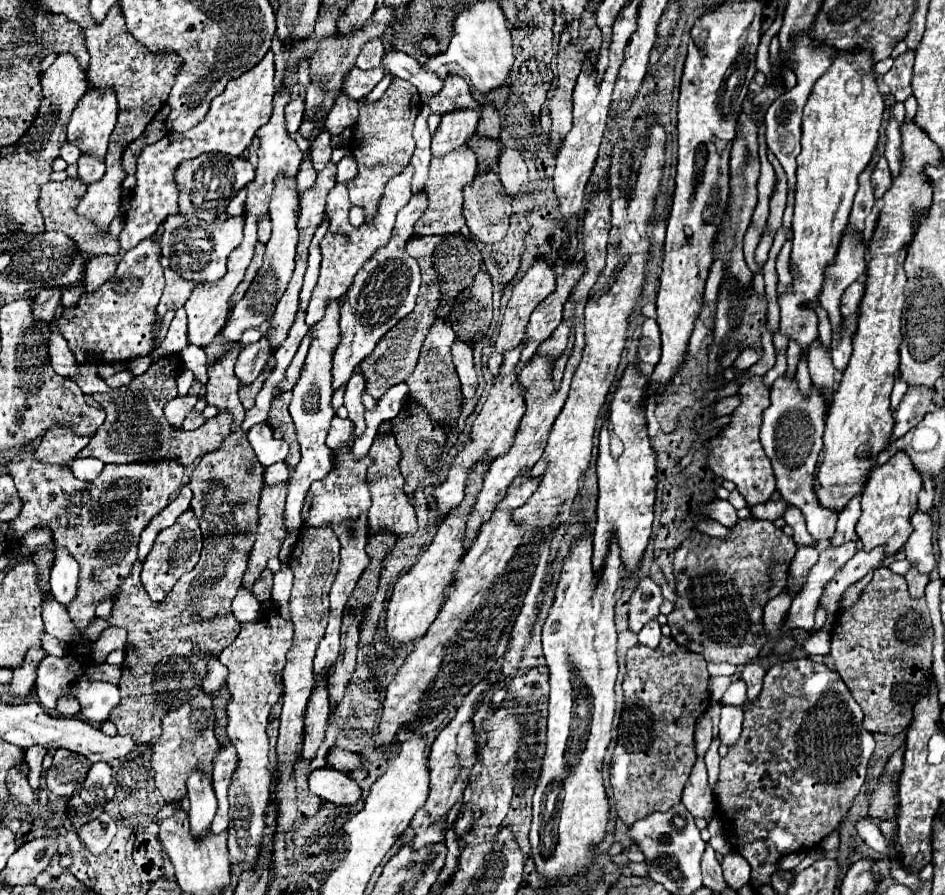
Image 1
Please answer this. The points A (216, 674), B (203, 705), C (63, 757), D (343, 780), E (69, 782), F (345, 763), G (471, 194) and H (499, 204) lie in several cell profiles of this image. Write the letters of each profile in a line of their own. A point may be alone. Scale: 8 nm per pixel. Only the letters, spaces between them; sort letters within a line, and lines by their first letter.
A
B
C E
D
F
G H

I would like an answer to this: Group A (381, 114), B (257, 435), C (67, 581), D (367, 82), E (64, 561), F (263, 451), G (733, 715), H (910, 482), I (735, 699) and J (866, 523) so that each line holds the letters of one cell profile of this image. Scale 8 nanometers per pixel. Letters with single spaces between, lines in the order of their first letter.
A
B F
C E
D
G
H J
I

